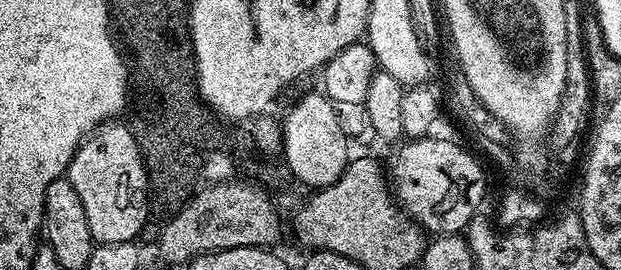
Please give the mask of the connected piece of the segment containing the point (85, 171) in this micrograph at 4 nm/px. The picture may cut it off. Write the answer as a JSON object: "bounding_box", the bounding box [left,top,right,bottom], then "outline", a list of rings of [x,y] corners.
{"bounding_box":[65,125,143,244],"outline":[[[103,125],[92,131],[75,150],[65,178],[71,182],[73,189],[77,189],[77,195],[85,205],[85,221],[89,221],[89,233],[96,244],[126,239],[142,223],[143,171],[128,130]]]}

